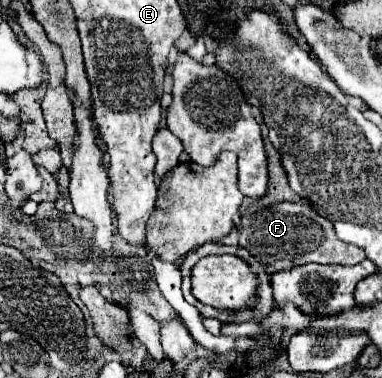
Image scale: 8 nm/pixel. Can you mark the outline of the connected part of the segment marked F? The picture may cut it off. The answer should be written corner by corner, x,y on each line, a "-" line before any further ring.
277,202
257,214
243,214
237,232
241,248
259,258
263,266
273,266
277,270
289,270
309,262
355,266
365,260
365,252
359,246
341,242
327,218
313,212
311,206
299,202

